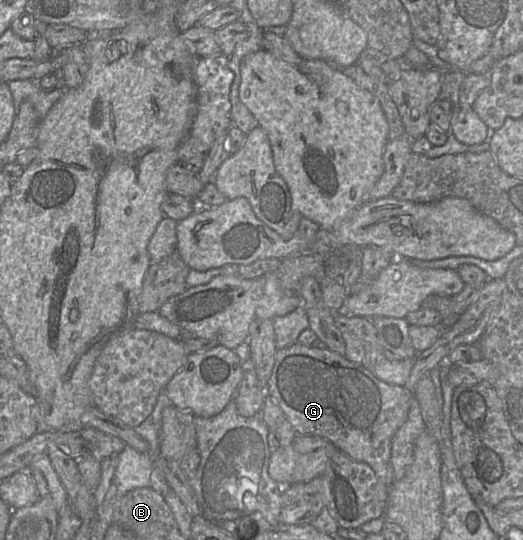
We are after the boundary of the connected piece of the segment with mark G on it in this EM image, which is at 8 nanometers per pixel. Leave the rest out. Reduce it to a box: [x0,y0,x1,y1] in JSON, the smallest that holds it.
[267,342,414,486]

